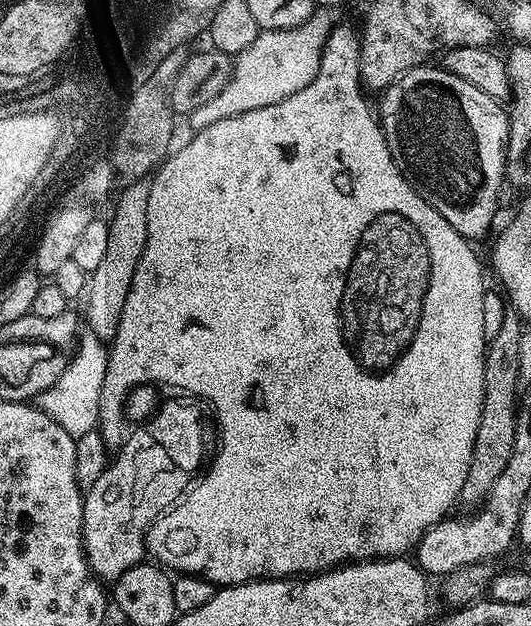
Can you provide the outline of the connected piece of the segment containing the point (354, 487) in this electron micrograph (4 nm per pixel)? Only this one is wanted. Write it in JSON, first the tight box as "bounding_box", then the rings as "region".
{"bounding_box":[98,25,485,588],"region":[[[336,25],[331,36],[325,41],[325,49],[321,57],[321,65],[317,77],[301,93],[293,93],[293,97],[285,97],[277,105],[265,105],[265,109],[249,109],[249,113],[241,113],[237,117],[225,117],[225,121],[217,121],[204,131],[194,132],[191,140],[180,149],[163,160],[150,180],[149,209],[147,210],[147,240],[141,253],[141,261],[137,261],[137,273],[133,273],[133,285],[129,289],[129,297],[125,297],[125,309],[121,313],[121,325],[117,325],[115,338],[109,344],[107,352],[107,368],[105,369],[105,385],[101,385],[101,405],[99,406],[98,430],[109,449],[120,446],[119,426],[125,422],[127,396],[135,387],[143,384],[160,385],[168,383],[171,387],[180,387],[191,395],[200,395],[211,402],[215,410],[215,419],[219,422],[219,452],[210,460],[209,466],[202,472],[201,478],[184,494],[183,498],[159,518],[147,534],[147,550],[154,562],[175,573],[190,573],[215,584],[216,588],[232,587],[242,583],[251,583],[255,579],[285,579],[299,577],[304,573],[330,571],[331,568],[345,563],[362,563],[364,559],[394,559],[414,552],[421,537],[433,525],[452,514],[451,506],[459,503],[459,494],[465,485],[465,476],[469,474],[469,461],[473,461],[473,441],[477,441],[477,425],[481,425],[481,401],[483,400],[483,382],[485,381],[485,340],[482,331],[482,299],[485,292],[483,285],[483,267],[475,256],[470,242],[464,239],[433,205],[429,205],[417,192],[407,184],[407,179],[397,169],[393,157],[389,153],[389,145],[383,136],[383,128],[373,107],[367,104],[368,96],[361,86],[359,77],[359,40],[360,32],[351,27]]]}

